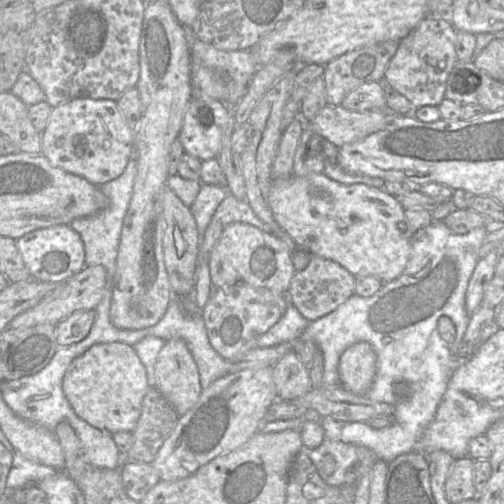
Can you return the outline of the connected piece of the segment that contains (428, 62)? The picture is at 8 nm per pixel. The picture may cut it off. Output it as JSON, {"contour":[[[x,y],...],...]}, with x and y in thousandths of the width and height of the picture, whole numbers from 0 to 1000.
{"contour":[[[847,32],[798,79],[774,119],[764,157],[790,185],[804,190],[821,216],[837,210],[871,210],[883,194],[885,167],[907,125],[905,63],[885,40]]]}

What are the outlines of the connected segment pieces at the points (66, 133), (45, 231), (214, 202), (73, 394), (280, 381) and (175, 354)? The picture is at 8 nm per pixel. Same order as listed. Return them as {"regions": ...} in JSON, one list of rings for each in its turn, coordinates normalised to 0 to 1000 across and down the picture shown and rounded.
{"regions":[[[[149,194],[103,214],[81,266],[81,306],[109,331],[200,369],[248,337],[266,294],[268,262],[222,196]]],[[[109,446],[50,464],[32,476],[63,556],[123,562],[169,530],[169,496],[159,466],[139,446]]],[[[399,367],[393,387],[377,411],[399,472],[431,413],[452,385],[454,379],[448,369]]],[[[236,679],[181,687],[141,718],[123,760],[125,780],[153,825],[220,863],[266,855],[296,770],[288,726],[266,690]]],[[[583,696],[565,702],[542,728],[542,756],[552,794],[579,796],[621,772],[615,734]]],[[[361,673],[327,679],[308,726],[308,768],[355,825],[393,796],[401,770],[391,722]]]]}

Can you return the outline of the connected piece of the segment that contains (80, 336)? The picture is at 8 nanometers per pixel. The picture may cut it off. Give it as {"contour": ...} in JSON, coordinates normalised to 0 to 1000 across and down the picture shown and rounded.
{"contour":[[[188,613],[155,615],[111,645],[111,679],[135,687],[163,677],[177,663],[188,635]]]}

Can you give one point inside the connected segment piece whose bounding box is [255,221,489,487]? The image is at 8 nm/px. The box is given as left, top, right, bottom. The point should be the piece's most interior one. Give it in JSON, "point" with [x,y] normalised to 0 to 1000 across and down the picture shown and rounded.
{"point":[794,637]}

